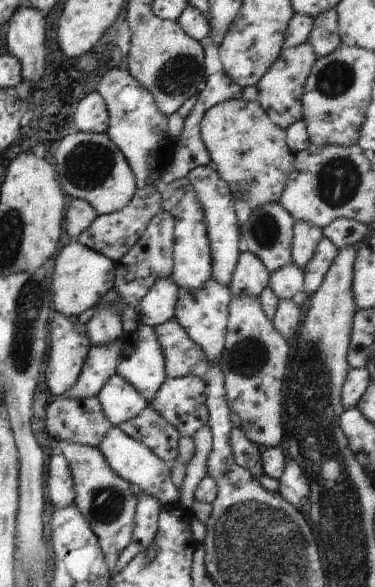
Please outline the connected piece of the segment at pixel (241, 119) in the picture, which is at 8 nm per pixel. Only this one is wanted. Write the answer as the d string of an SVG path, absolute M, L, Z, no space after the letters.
M234 98L204 112L200 122L202 141L220 177L228 183L234 197L246 197L252 208L278 203L294 169L294 154L286 145L286 131L270 121L257 102Z

